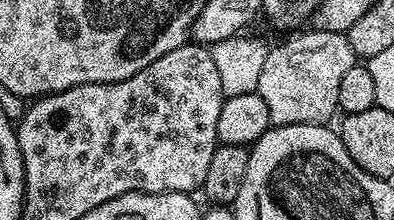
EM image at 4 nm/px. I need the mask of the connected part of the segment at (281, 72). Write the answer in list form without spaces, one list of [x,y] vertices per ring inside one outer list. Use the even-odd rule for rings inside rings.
[[[298,31],[290,40],[268,49],[257,93],[267,102],[270,125],[325,124],[338,111],[343,74],[355,62],[351,42],[343,32]]]

